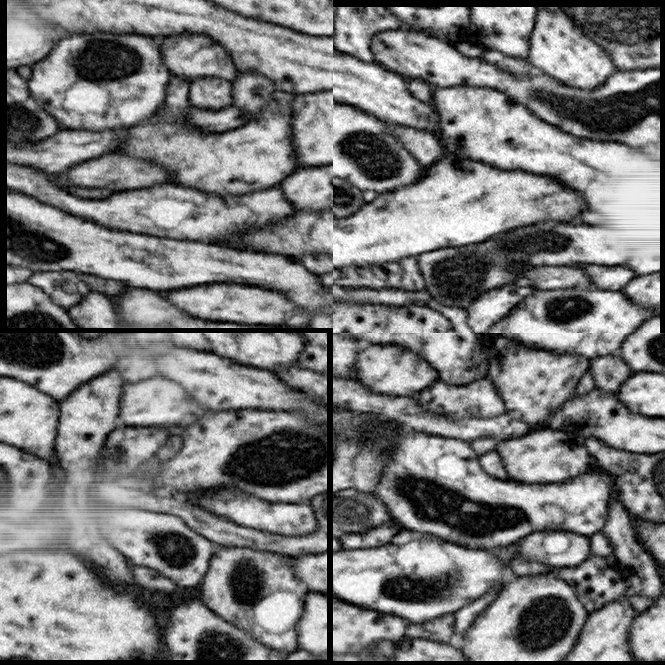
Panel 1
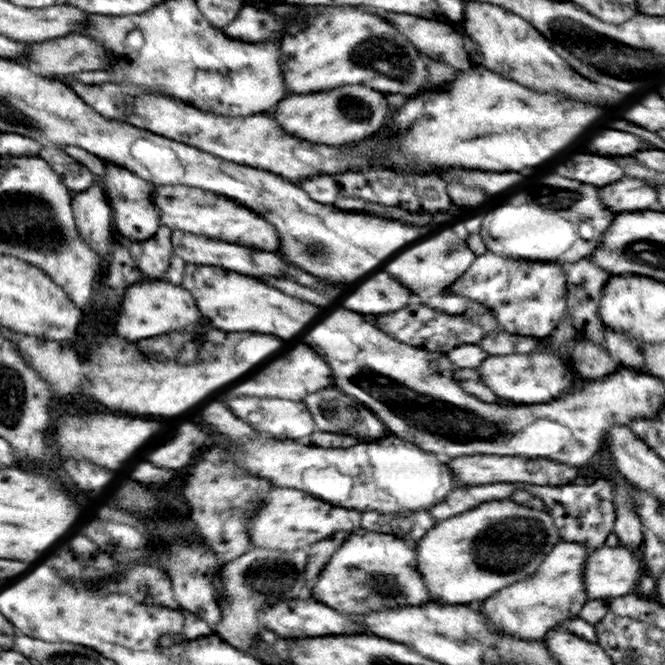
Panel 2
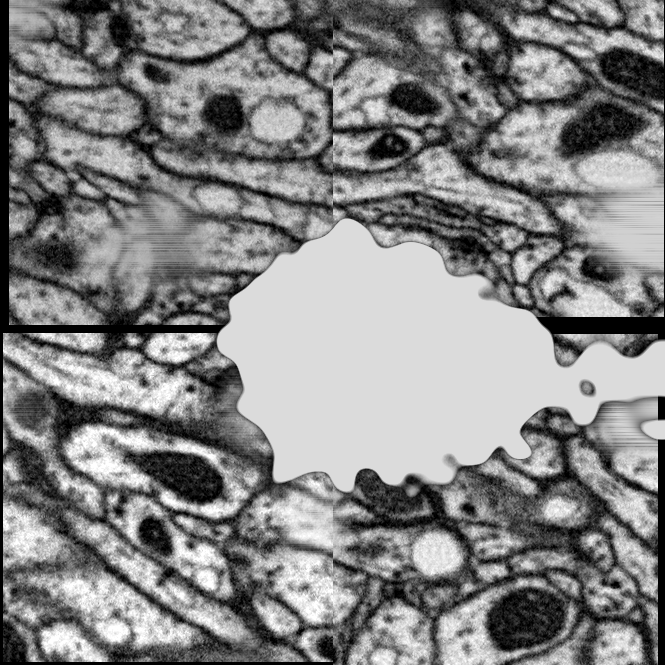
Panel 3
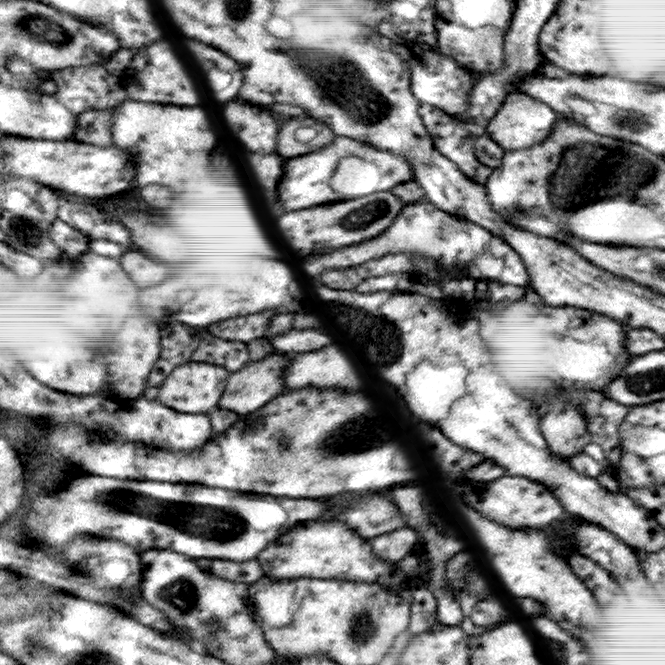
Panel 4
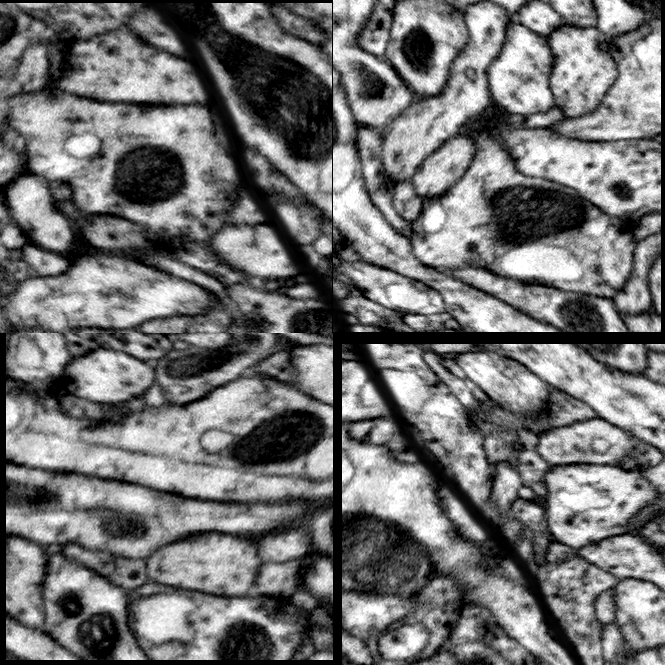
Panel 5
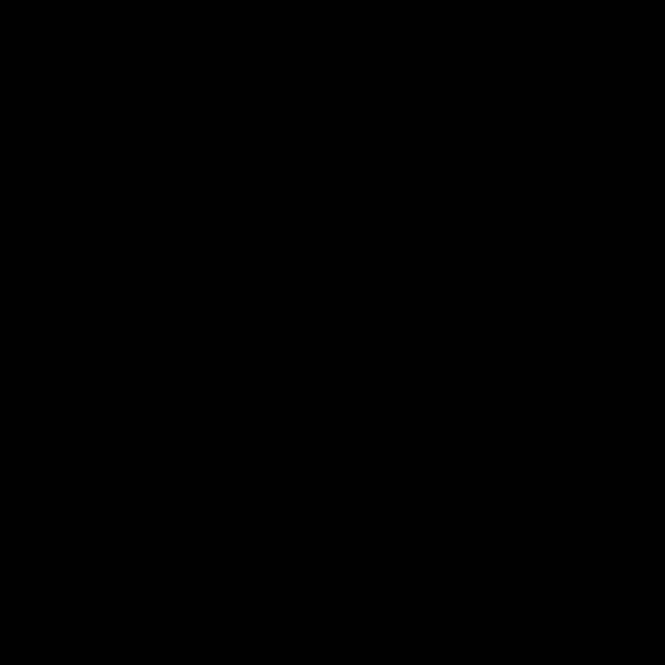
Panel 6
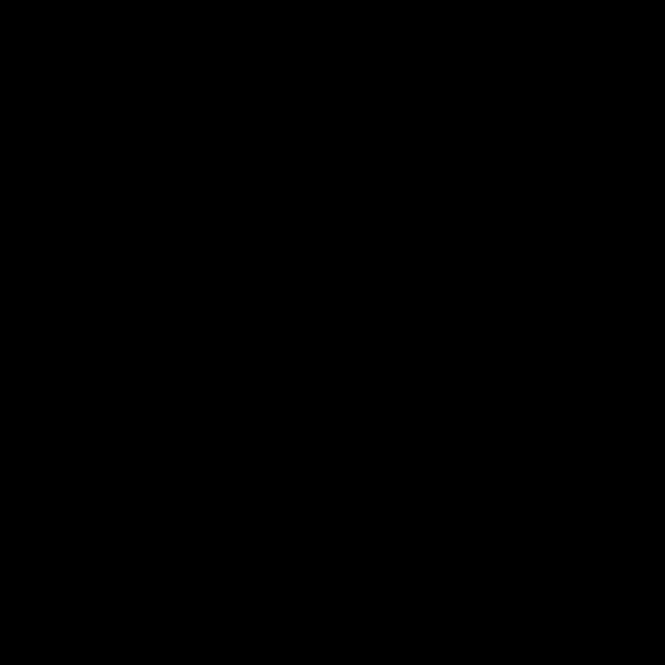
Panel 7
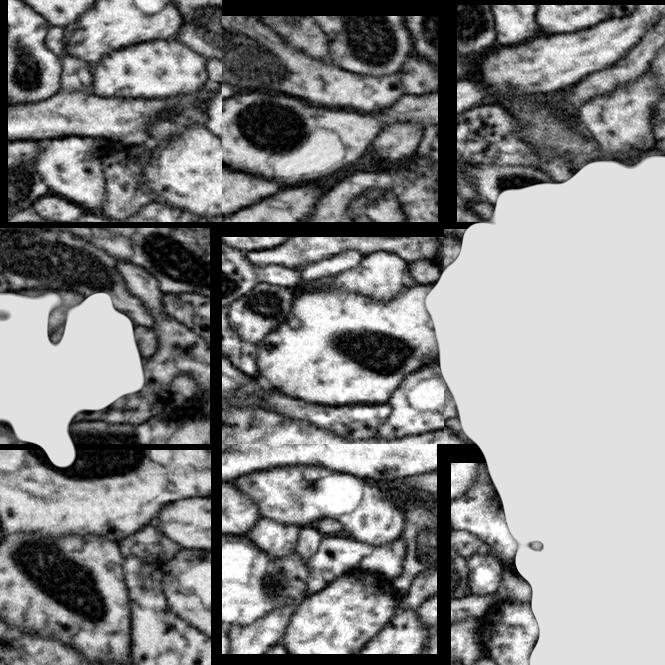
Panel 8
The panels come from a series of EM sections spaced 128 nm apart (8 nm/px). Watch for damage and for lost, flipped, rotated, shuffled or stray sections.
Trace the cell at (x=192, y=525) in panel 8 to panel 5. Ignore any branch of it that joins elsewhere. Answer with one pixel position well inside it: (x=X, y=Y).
(x=213, y=564)

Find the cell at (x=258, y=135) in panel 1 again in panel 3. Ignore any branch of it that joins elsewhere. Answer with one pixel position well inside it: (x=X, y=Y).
(x=242, y=103)

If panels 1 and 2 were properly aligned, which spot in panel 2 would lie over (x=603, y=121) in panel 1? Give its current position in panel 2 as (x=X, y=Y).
(x=634, y=70)

